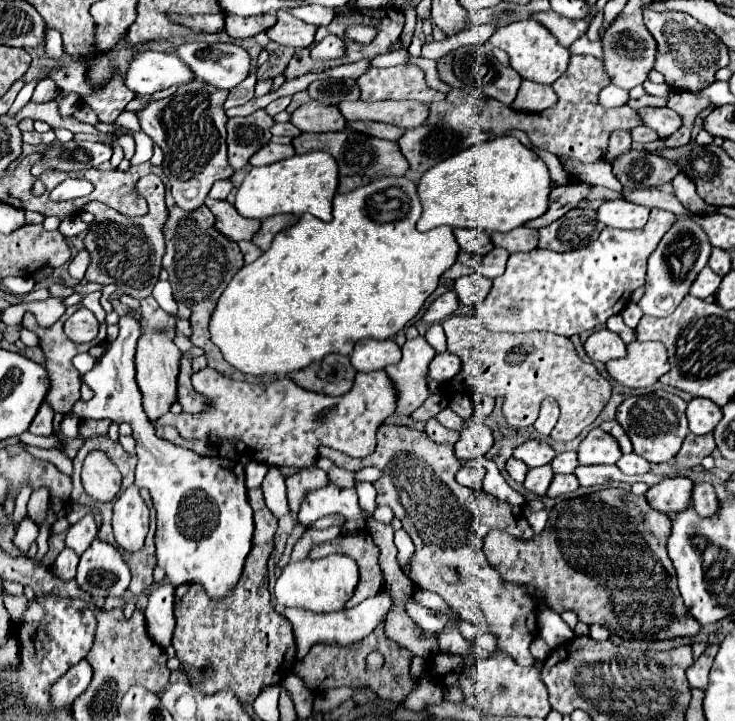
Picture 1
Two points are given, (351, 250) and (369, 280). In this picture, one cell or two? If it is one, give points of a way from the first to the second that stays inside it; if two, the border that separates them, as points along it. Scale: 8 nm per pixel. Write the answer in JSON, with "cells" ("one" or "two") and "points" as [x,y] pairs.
{"cells":"one","points":[[360,266]]}

